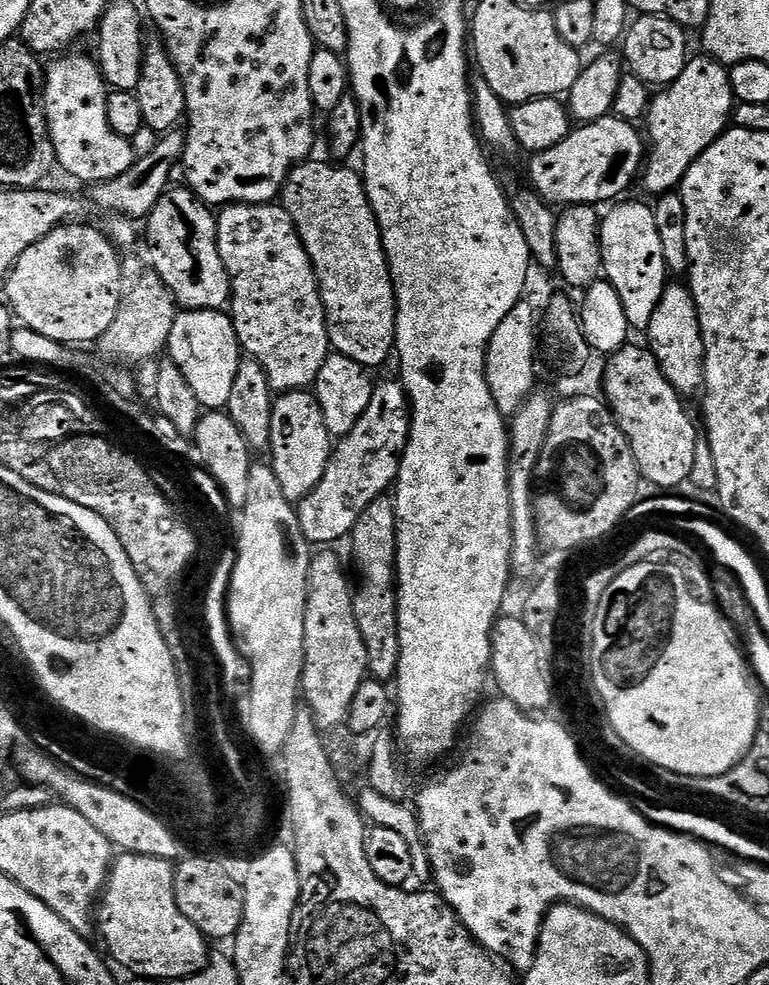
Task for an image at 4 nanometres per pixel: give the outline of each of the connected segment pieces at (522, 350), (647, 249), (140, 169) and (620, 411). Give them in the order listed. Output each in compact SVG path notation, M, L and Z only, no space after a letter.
M521 302L502 318L498 330L494 330L484 359L490 394L494 394L494 402L505 418L513 416L537 387L536 352L538 356L538 316L527 302Z
M627 200L613 203L607 209L609 212L605 211L600 217L600 253L604 263L602 272L614 290L618 290L618 299L622 301L622 310L626 310L629 329L644 330L647 329L650 314L664 285L669 283L670 273L662 254L662 242L658 239L658 225L654 222L652 204Z
M169 130L159 137L157 144L145 156L137 156L136 161L124 174L116 178L102 180L91 185L92 200L108 214L119 214L129 218L147 218L154 210L158 198L170 187L172 167L183 157L185 133Z
M629 342L623 348L611 353L607 360L608 365L604 368L602 396L612 411L616 425L621 428L622 434L629 440L637 470L645 481L648 479L650 483L664 488L660 490L675 489L672 487L682 483L683 480L690 479L692 471L696 468L696 428L692 425L687 410L684 409L685 401L662 374L660 363L654 358L651 348L647 346L639 348L635 342Z

